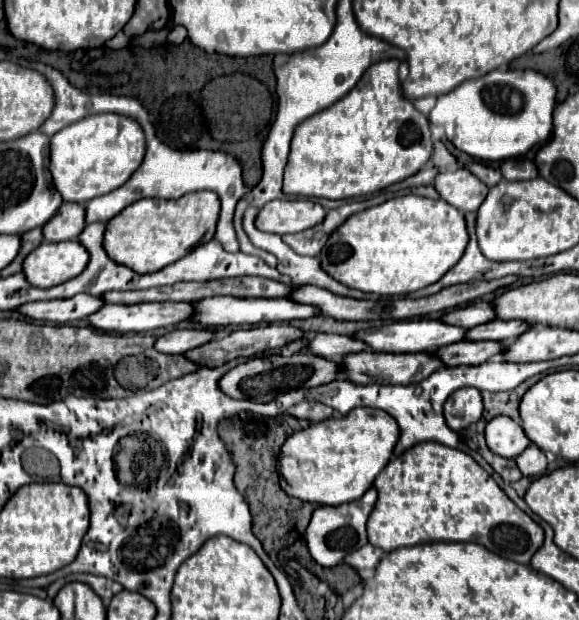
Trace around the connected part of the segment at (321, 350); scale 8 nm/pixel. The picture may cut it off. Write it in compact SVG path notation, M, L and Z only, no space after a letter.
M318 333L308 341L308 351L316 353L318 357L328 357L328 361L340 361L348 353L368 351L360 341L354 341L344 335L330 335L330 333Z

